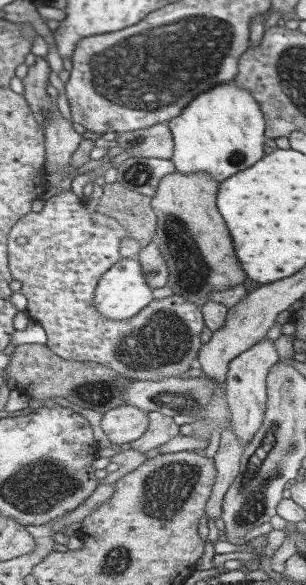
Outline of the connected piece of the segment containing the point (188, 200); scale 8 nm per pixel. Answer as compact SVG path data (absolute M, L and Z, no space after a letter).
M178 169L169 176L163 177L158 193L153 198L153 209L159 217L156 226L160 249L165 255L170 275L167 287L176 295L181 295L187 300L202 306L210 301L212 292L219 292L244 281L244 271L240 271L238 265L234 265L234 251L230 245L228 231L224 227L224 221L218 211L218 189L220 183L208 172L182 173Z

